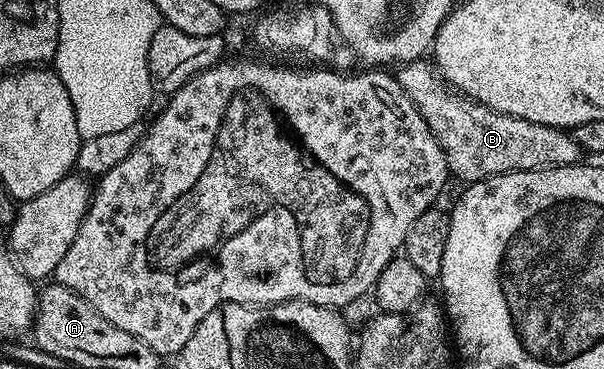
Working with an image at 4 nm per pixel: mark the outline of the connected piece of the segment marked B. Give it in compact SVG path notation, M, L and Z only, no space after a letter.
M426 58L415 59L412 63L402 64L394 72L395 80L405 89L409 101L421 113L425 125L437 137L437 145L445 153L448 172L459 179L464 179L464 184L470 185L486 179L489 175L504 175L514 171L538 171L541 167L574 167L584 158L584 151L579 148L577 141L571 135L570 130L562 127L550 127L533 121L525 121L521 117L502 115L485 105L481 105L476 99L470 99L467 95L455 90L439 73L434 62Z

